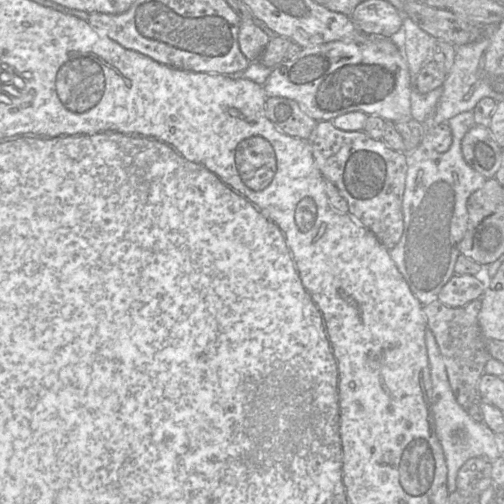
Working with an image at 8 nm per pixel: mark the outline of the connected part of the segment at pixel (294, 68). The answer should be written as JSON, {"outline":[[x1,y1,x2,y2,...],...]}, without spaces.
{"outline":[[356,31,349,38,305,47,294,58,284,60,274,67,263,86,267,97,291,99,317,122,332,121,354,111,392,122,408,122,413,119,410,103,411,76,405,56,402,56,390,37,383,35,368,35]]}

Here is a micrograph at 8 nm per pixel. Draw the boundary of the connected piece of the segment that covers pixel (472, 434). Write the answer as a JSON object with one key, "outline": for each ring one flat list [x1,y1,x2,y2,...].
{"outline":[[428,327,425,330,425,343,432,385,431,406,436,435,442,446,447,465,447,489,450,494,457,490,456,477,459,469,467,460,480,457,493,462,499,458,497,435,484,422,474,421,468,412,457,403,436,339]]}

